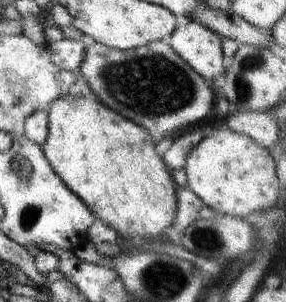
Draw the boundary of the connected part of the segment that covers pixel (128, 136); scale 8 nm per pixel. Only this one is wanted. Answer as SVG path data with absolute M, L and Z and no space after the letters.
M68 93L64 98L52 102L48 114L48 134L41 146L48 164L58 178L70 188L96 218L110 226L122 238L142 237L148 242L168 238L169 230L176 218L176 182L168 174L170 168L162 162L152 136L126 120L118 112L104 106L94 93L90 96L74 96Z

